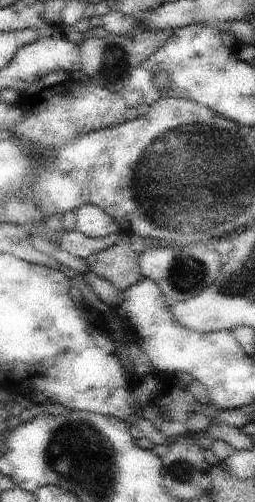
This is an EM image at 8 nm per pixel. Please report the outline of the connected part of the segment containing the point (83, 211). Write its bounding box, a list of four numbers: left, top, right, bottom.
[75,205,121,239]

